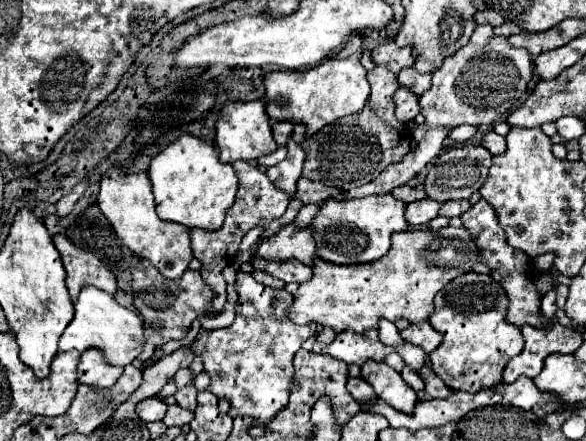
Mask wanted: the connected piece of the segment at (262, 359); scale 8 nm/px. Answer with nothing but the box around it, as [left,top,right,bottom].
[190,271,316,425]

